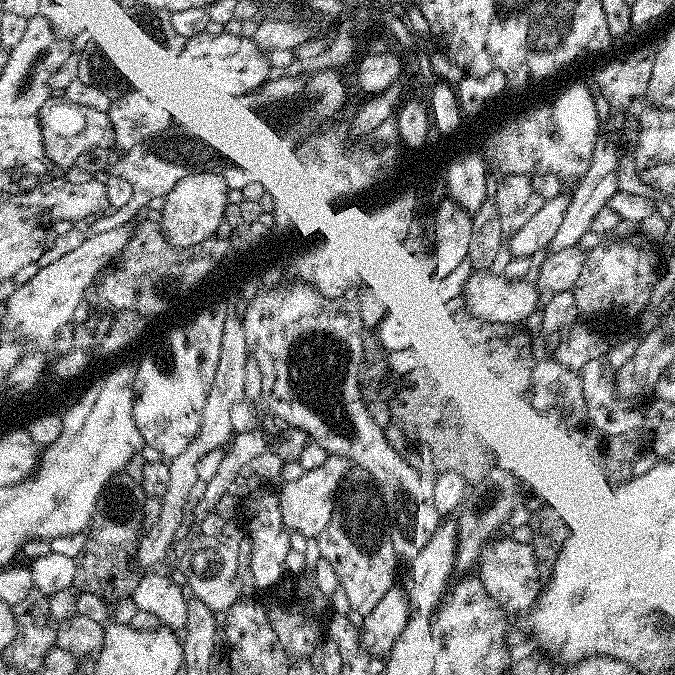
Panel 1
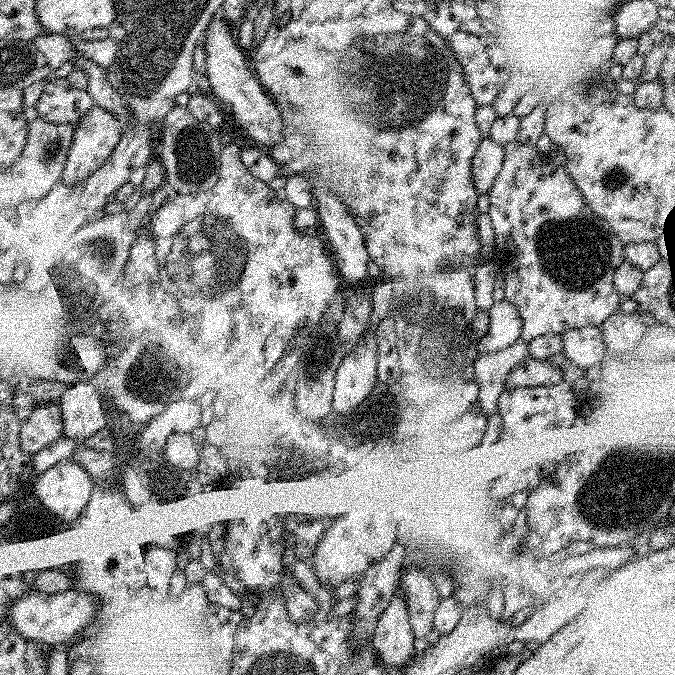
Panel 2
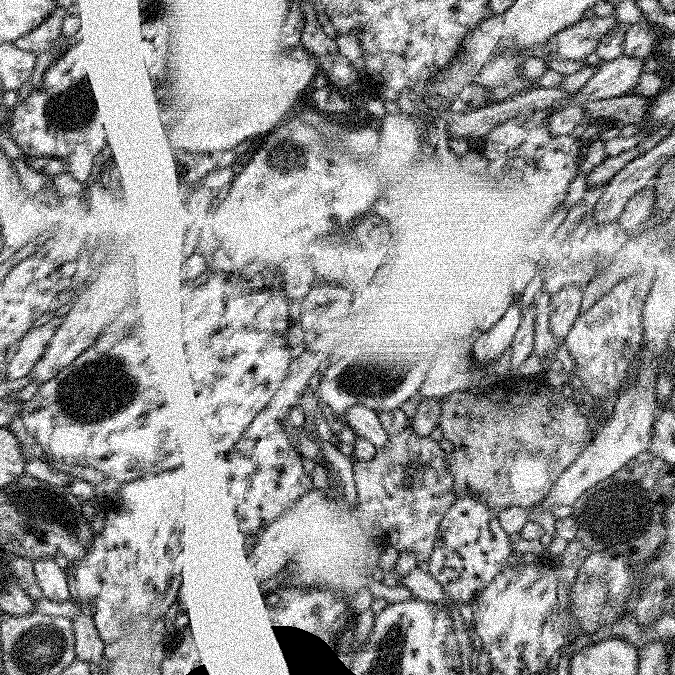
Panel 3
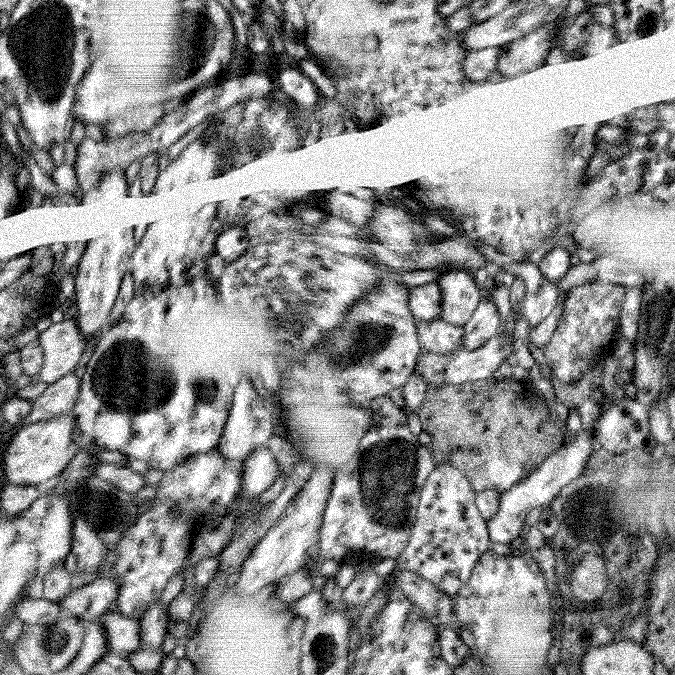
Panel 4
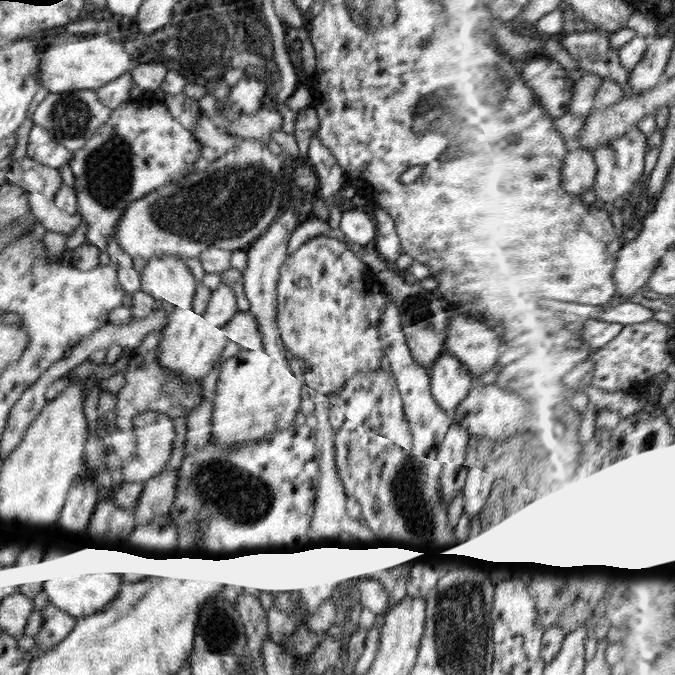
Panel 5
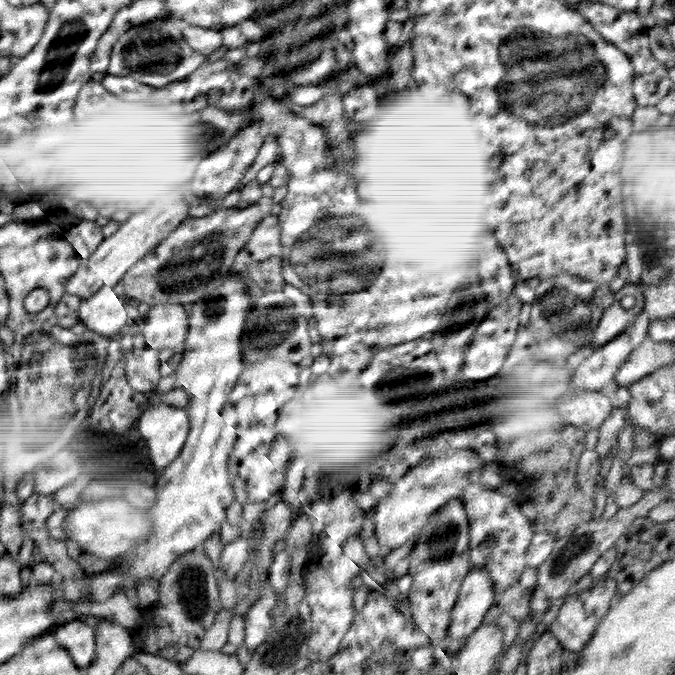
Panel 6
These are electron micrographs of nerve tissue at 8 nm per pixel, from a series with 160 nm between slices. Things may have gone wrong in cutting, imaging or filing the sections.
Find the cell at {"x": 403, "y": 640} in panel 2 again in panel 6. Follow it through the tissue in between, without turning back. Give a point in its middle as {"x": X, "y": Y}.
{"x": 475, "y": 599}

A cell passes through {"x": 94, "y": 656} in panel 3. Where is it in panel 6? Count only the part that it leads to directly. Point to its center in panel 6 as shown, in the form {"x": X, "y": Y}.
{"x": 215, "y": 667}

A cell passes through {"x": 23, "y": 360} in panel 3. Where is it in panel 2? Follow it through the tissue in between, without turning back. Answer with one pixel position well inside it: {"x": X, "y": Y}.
{"x": 87, "y": 407}

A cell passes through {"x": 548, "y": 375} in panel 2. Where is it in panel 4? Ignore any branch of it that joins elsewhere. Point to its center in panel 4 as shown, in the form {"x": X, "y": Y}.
{"x": 463, "y": 366}

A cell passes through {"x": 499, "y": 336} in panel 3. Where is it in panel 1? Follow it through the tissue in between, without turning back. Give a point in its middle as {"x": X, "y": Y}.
{"x": 539, "y": 232}

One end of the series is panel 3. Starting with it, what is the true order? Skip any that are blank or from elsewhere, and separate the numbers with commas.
3, 4, 5, 1, 6, 2

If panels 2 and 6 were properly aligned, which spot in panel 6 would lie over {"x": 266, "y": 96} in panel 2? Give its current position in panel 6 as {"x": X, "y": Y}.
{"x": 421, "y": 87}

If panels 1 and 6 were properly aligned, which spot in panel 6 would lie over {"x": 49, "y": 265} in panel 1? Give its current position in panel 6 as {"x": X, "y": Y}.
{"x": 93, "y": 288}

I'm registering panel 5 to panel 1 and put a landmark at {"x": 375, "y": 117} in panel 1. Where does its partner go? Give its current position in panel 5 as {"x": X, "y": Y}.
{"x": 293, "y": 213}

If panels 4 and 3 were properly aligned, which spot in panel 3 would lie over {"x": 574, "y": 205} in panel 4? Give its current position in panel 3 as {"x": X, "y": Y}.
{"x": 603, "y": 200}

